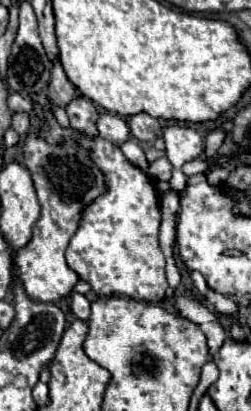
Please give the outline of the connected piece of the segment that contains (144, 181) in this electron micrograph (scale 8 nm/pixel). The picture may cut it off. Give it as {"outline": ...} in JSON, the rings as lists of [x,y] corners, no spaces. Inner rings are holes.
{"outline":[[[87,97],[73,99],[67,105],[67,115],[69,115],[71,127],[73,129],[81,129],[85,133],[77,141],[83,147],[93,149],[93,161],[103,171],[105,181],[109,185],[107,193],[101,195],[99,199],[95,199],[81,215],[79,231],[73,235],[73,239],[69,241],[69,247],[67,247],[67,263],[69,263],[69,267],[73,271],[77,271],[81,279],[89,281],[91,287],[93,287],[93,293],[97,293],[97,295],[127,295],[131,299],[149,301],[149,303],[163,301],[165,299],[165,289],[167,289],[167,279],[165,279],[165,257],[163,257],[163,253],[159,249],[159,223],[161,223],[159,193],[157,193],[157,189],[153,185],[153,179],[147,173],[143,173],[139,167],[129,163],[117,145],[105,141],[97,133],[95,121],[97,121],[99,113],[97,113],[97,109],[95,109],[91,99],[87,99]]]}

